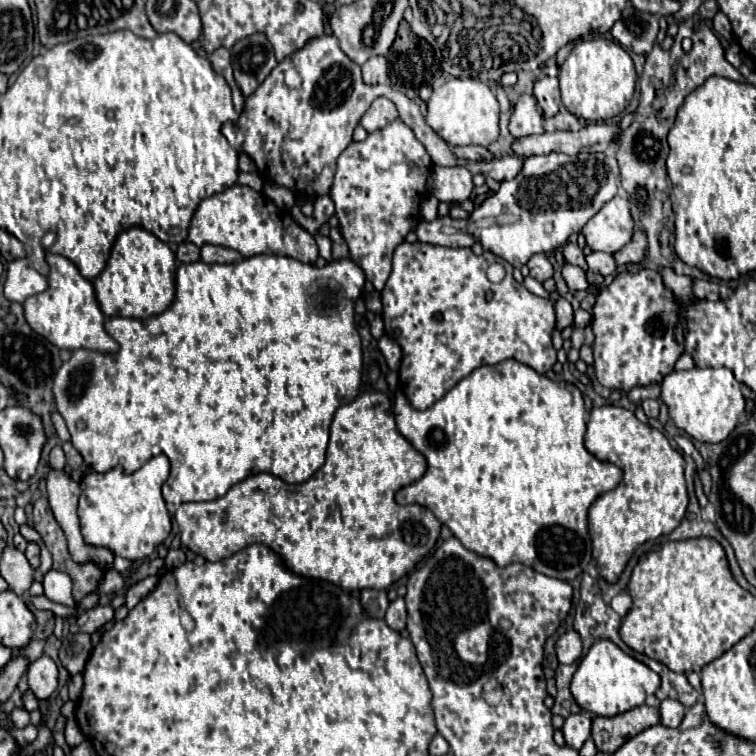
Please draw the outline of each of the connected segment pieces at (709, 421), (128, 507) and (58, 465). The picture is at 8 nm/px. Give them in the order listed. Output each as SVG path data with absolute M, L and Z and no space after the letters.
M694 367L690 371L673 370L668 373L662 381L660 399L666 403L668 415L674 425L704 443L724 441L738 425L738 415L744 411L746 405L740 391L740 383L734 379L732 371L700 367Z
M166 455L148 459L134 473L126 473L122 465L106 473L88 473L80 483L82 495L78 501L78 517L82 523L84 541L94 547L106 547L114 555L130 561L140 561L154 553L154 549L168 537L172 527L172 519L160 493L168 475L170 461Z
M56 445L52 451L50 451L50 467L52 469L64 469L64 465L66 465L66 459L64 459L64 451L62 451L62 447L60 445Z

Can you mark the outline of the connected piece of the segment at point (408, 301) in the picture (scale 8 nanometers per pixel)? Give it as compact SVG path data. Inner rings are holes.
M420 241L400 243L394 251L392 273L382 289L382 307L384 331L402 347L400 387L414 409L428 409L458 381L482 365L516 359L538 373L546 373L556 363L556 349L552 347L556 315L552 311L552 301L536 297L522 283L514 281L512 265L488 251L474 255L472 249L448 249ZM492 263L500 263L506 269L506 277L500 283L490 283L486 277L486 269Z

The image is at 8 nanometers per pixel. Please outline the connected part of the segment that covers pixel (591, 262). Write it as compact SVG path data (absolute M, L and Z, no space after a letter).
M590 253L586 257L586 263L588 263L588 269L594 271L594 273L600 273L600 275L610 275L614 273L616 269L616 263L614 263L614 257L610 253Z

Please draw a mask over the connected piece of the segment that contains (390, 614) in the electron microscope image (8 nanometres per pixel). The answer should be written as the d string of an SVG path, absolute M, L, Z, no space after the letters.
M398 597L390 603L390 607L388 607L386 615L384 615L384 621L388 623L388 627L392 627L396 631L402 631L406 627L406 605L404 605L404 598Z

